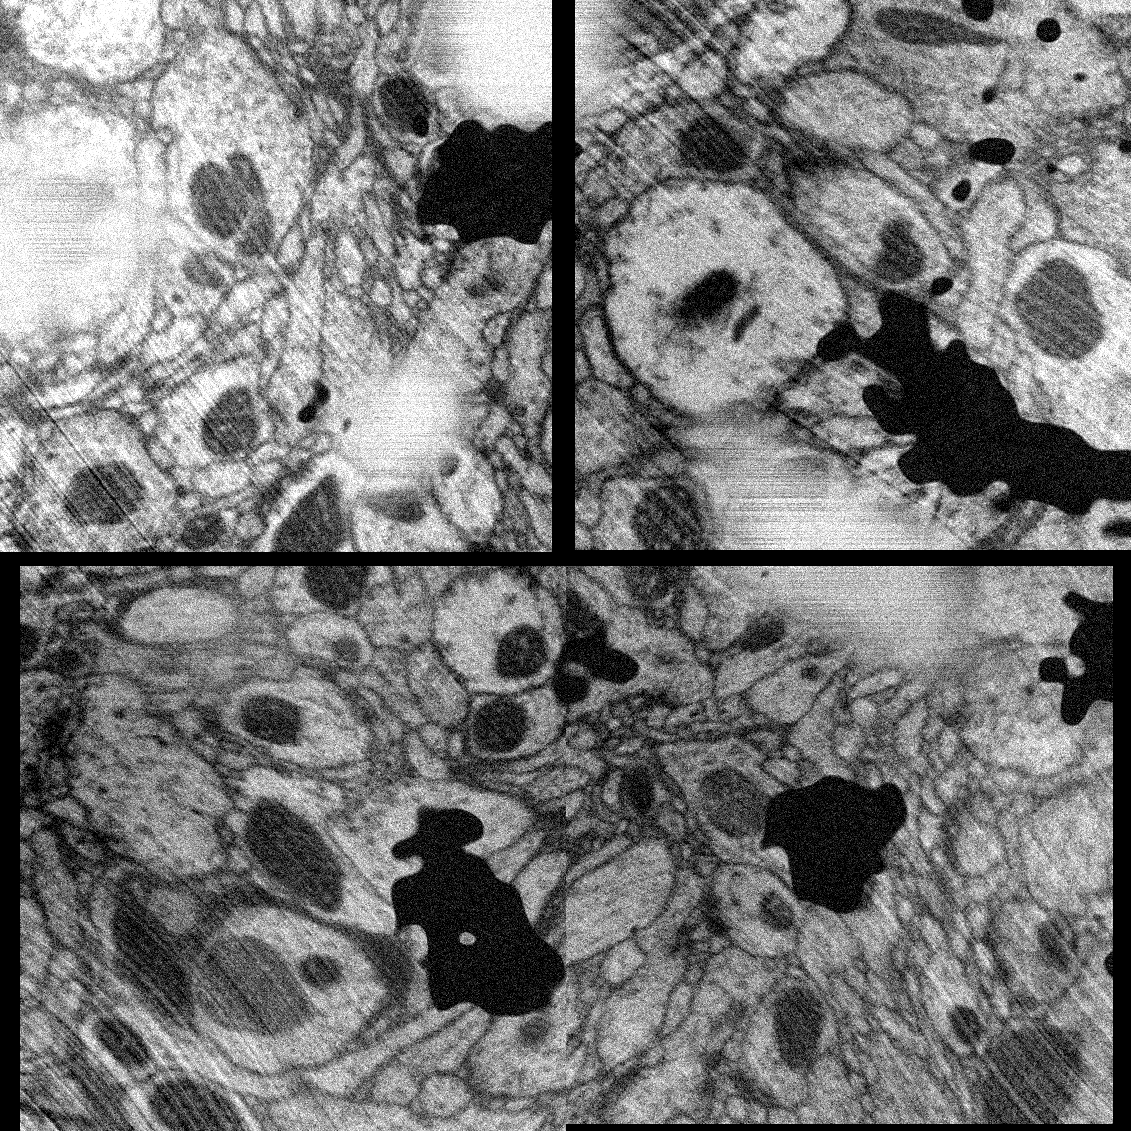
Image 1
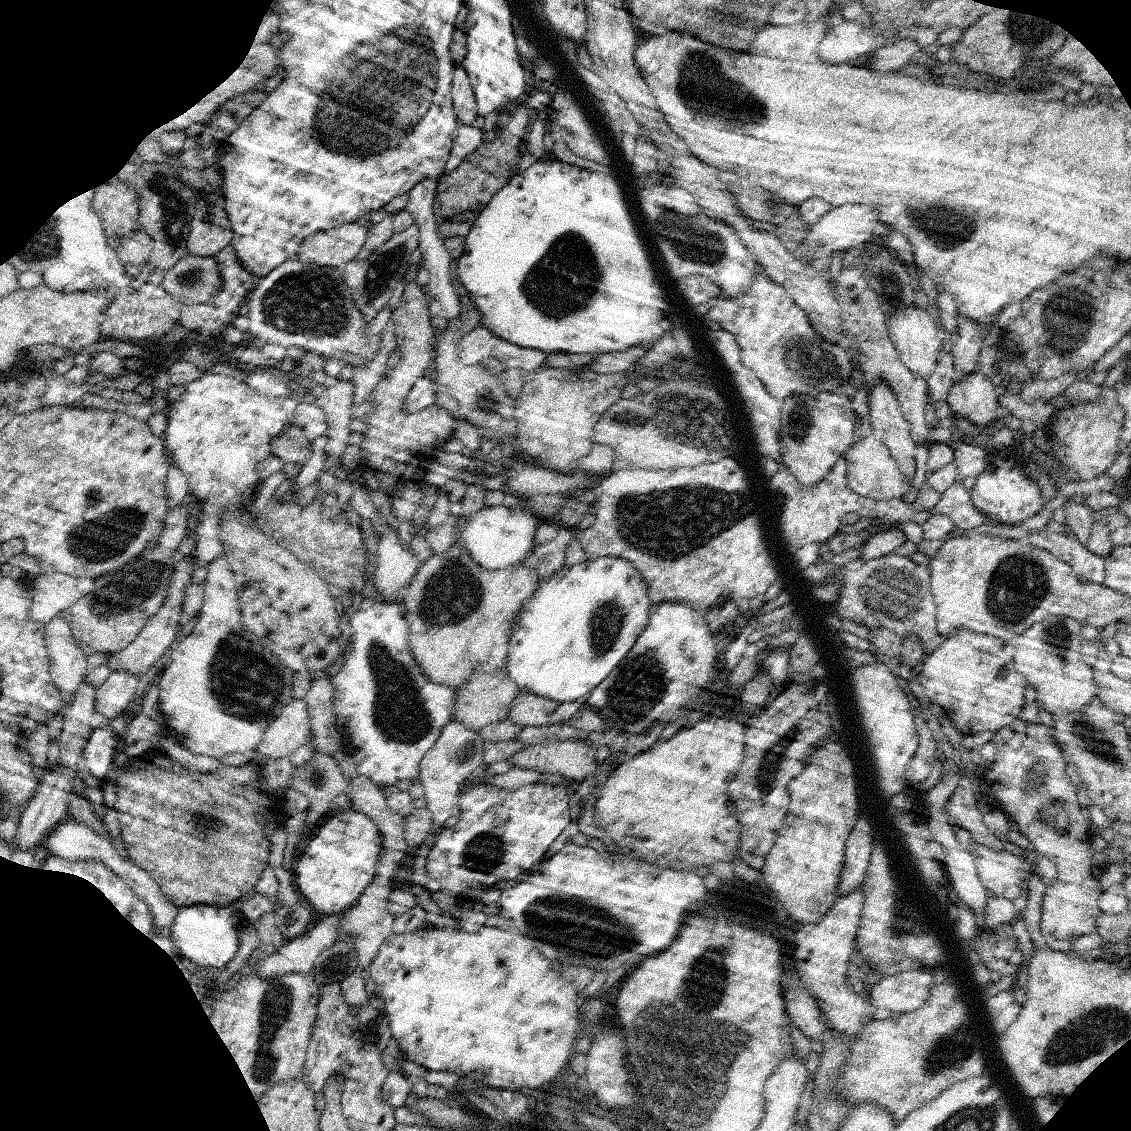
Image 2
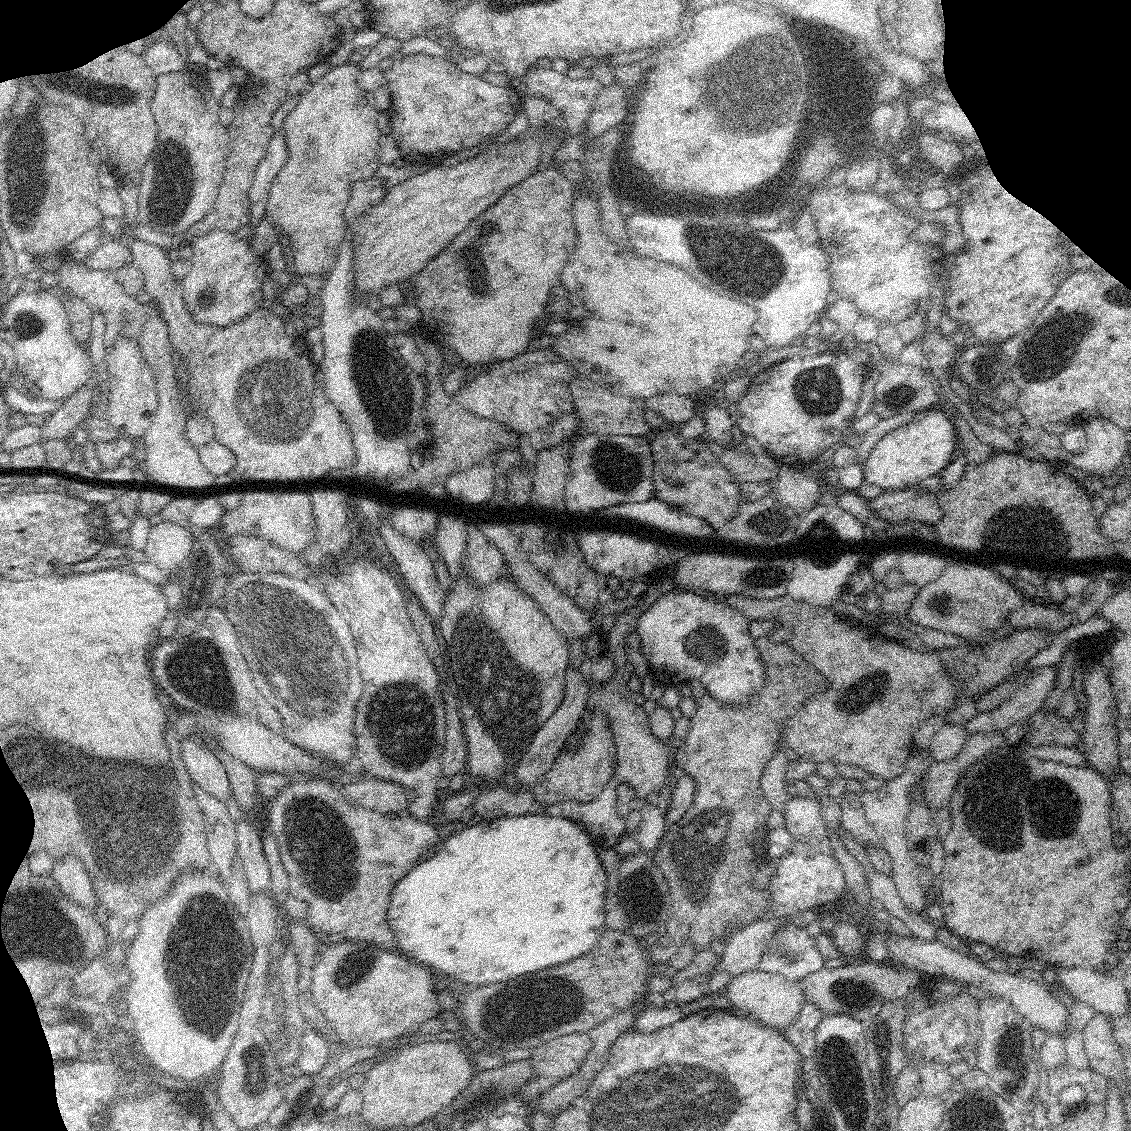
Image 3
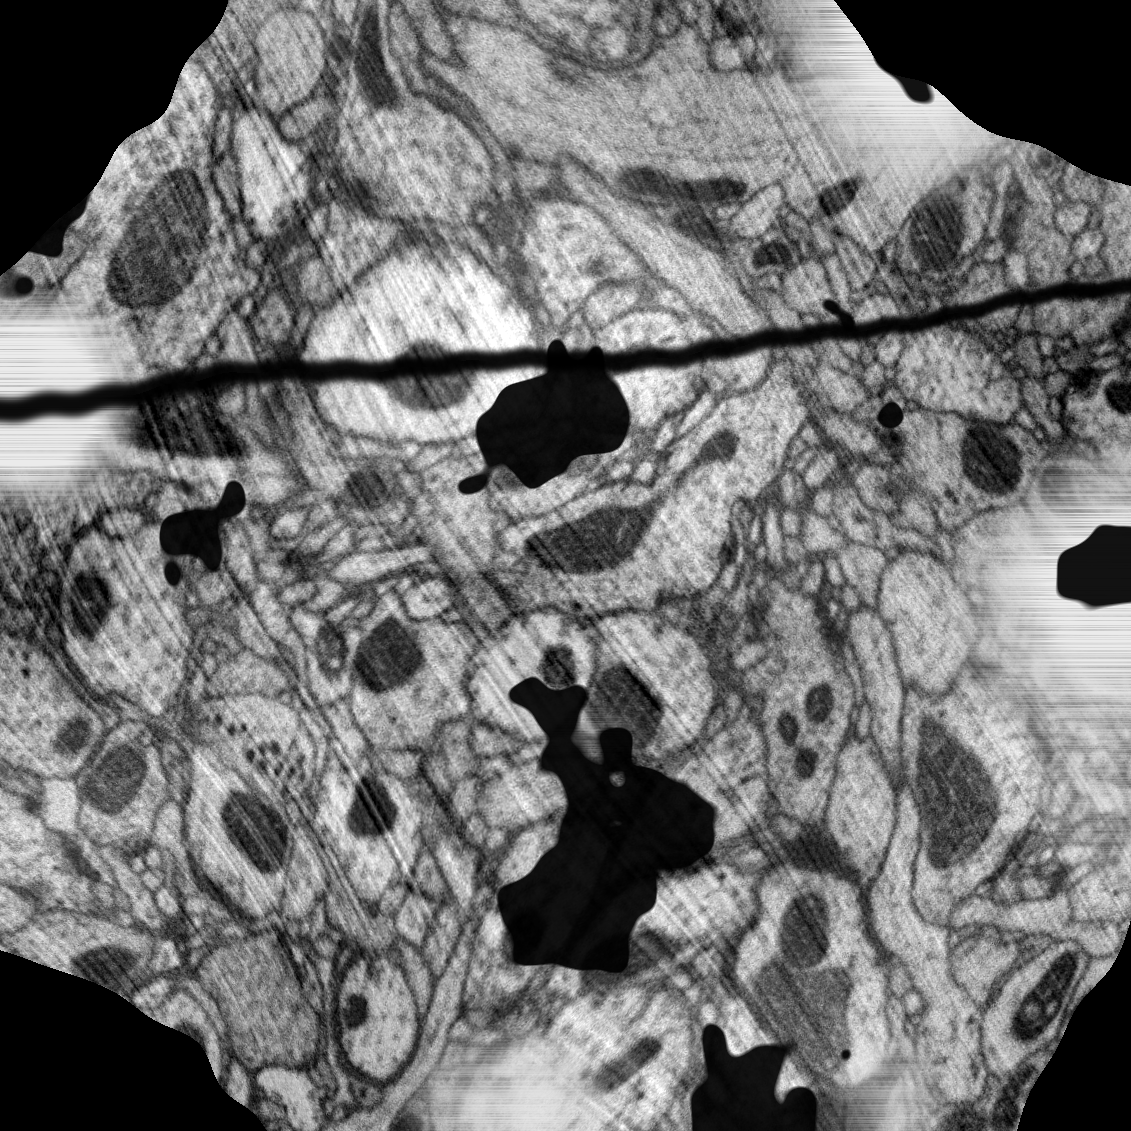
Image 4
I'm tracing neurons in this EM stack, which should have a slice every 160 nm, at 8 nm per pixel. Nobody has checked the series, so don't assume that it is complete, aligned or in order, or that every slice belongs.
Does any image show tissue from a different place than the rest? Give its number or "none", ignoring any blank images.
none

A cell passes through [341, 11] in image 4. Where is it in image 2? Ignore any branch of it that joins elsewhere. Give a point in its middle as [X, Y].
[568, 12]

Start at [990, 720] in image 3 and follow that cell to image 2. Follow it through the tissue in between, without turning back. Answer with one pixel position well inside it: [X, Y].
[112, 700]

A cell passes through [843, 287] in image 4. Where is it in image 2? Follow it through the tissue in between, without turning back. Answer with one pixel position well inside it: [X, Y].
[942, 379]

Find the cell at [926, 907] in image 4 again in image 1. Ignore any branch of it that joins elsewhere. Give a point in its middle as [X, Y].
[549, 1032]

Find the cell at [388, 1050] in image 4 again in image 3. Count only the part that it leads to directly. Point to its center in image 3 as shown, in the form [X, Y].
[921, 449]

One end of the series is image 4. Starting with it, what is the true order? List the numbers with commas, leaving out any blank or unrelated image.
4, 2, 1, 3

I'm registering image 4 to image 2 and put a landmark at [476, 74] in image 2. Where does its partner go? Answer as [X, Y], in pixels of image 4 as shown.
[248, 178]

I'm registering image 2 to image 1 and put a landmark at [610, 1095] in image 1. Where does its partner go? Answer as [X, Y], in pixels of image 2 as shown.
[1028, 917]

